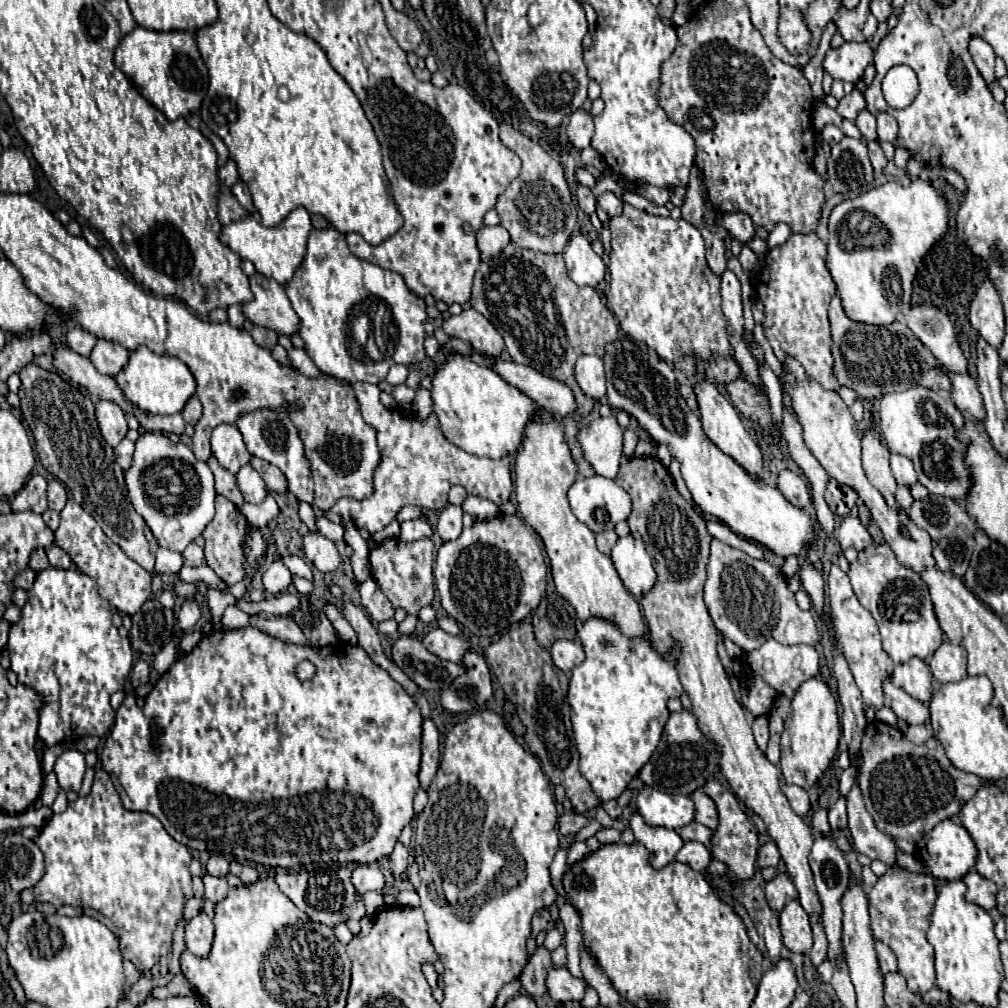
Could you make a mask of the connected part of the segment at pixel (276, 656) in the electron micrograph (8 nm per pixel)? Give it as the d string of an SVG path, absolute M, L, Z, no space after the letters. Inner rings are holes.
M241 628L241 630L213 630L209 634L205 634L201 638L201 642L185 656L181 656L159 680L157 684L153 686L153 690L147 694L145 698L145 704L139 708L137 702L135 702L135 696L133 694L127 694L127 698L123 700L123 704L119 706L117 710L117 718L115 718L115 726L111 728L109 736L105 738L105 744L103 744L103 750L101 750L101 768L107 772L107 774L113 774L119 784L123 786L123 790L127 792L127 796L131 798L131 810L133 812L149 812L153 814L155 818L159 818L159 822L163 824L163 828L181 844L185 844L187 848L193 848L193 850L207 850L207 852L215 852L215 854L235 854L237 858L245 858L245 860L251 860L251 862L257 862L257 864L265 864L265 866L281 866L281 868L295 868L295 860L299 866L303 866L305 862L339 862L339 864L345 864L345 862L359 862L359 864L371 864L383 856L389 856L399 840L399 834L401 830L413 820L415 812L413 812L413 798L415 798L415 792L419 790L419 764L421 764L421 712L417 708L417 704L413 702L413 698L377 664L373 664L373 660L369 660L369 654L359 648L359 646L351 646L351 644L345 644L345 642L339 642L339 644L331 644L331 646L325 646L325 648L313 648L313 646L297 646L297 644L287 644L287 642L281 642L281 640L275 640L267 634L263 634L261 630L257 628ZM301 660L309 660L313 666L315 666L315 676L307 682L301 682L297 676L295 676L295 668ZM153 724L157 724L157 728L161 728L161 736L157 736L157 732L153 732Z

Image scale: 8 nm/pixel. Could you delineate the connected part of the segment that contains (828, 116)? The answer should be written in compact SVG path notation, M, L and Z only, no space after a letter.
M825 104L819 106L819 108L815 108L815 112L813 112L813 124L815 124L817 130L823 130L825 124L841 126L841 122L843 122L843 118L835 110L831 110L829 106L825 106Z

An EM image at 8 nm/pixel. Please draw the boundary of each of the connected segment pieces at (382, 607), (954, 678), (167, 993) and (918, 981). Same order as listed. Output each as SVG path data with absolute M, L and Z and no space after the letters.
M373 578L365 580L359 588L359 594L361 594L361 602L363 602L363 608L367 610L367 614L375 620L375 622L383 622L383 620L389 620L393 618L393 606L391 602L387 600L387 596L379 590L379 586L375 584Z
M943 642L933 654L929 666L939 682L959 682L967 676L967 652L959 644Z
M177 974L169 984L161 986L161 988L155 988L155 990L151 992L151 996L155 996L155 998L195 996L195 990L193 990L193 986L185 980L183 974Z
M889 868L869 892L869 914L871 914L873 938L881 940L895 952L901 976L905 976L907 986L917 994L935 988L935 980L937 980L933 968L933 946L925 938L935 896L937 894L935 894L933 876L911 874L903 868Z

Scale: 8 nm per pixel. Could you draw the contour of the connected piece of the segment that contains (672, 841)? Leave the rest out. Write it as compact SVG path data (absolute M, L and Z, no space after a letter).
M641 814L631 816L631 830L633 830L637 842L641 842L649 850L651 864L657 870L671 864L675 860L675 854L683 846L683 840L675 830L649 826L649 824L645 824Z

